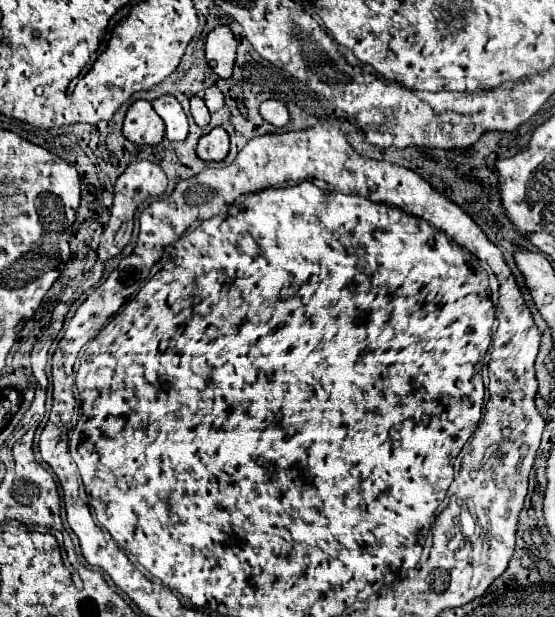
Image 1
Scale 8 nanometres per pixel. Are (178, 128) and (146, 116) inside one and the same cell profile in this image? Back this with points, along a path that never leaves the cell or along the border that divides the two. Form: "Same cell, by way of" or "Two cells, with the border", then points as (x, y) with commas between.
Two cells, with the border (152, 103), (154, 111), (156, 111), (156, 113), (158, 113), (158, 115), (162, 117), (164, 123), (166, 124), (165, 136)

